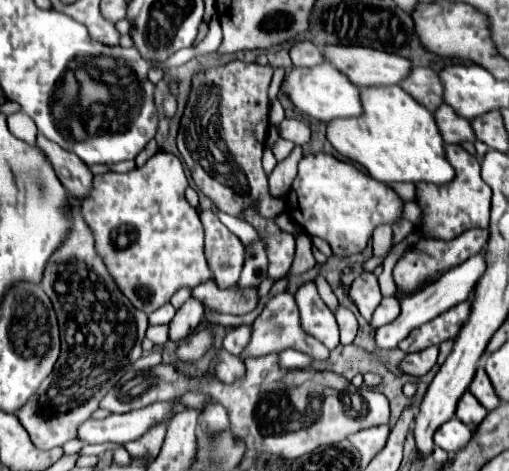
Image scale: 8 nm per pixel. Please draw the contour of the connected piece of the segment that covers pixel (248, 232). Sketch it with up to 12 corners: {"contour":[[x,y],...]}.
{"contour":[[224,212],[216,216],[230,232],[234,232],[244,244],[258,236],[248,222],[228,216]]}

